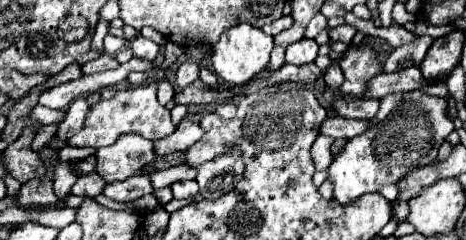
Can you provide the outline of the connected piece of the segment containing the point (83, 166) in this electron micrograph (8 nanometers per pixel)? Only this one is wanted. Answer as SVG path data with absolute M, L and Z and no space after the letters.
M90 155L89 157L79 161L76 166L72 167L72 169L75 169L75 171L79 173L78 176L81 176L83 174L88 174L95 171L96 163L95 155Z

